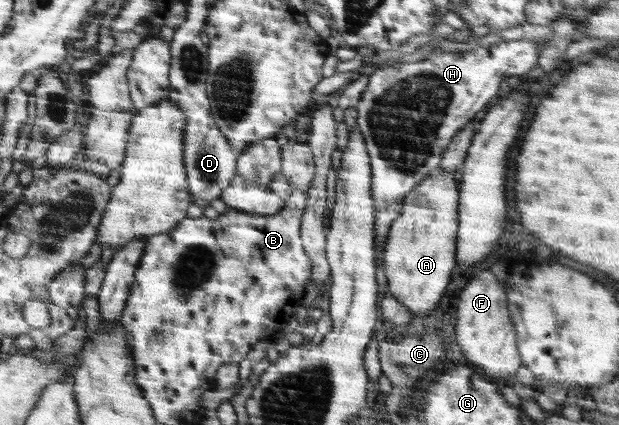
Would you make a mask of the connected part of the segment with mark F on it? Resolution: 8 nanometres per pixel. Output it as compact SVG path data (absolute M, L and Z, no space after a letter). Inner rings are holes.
M489 270L479 272L461 292L457 306L457 323L454 330L457 345L463 358L479 367L487 377L503 379L524 367L516 344L515 326L507 309L507 294L503 279Z

